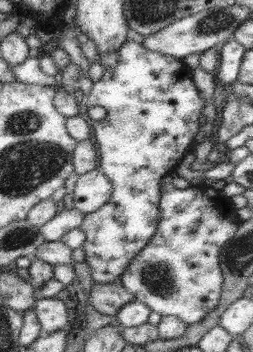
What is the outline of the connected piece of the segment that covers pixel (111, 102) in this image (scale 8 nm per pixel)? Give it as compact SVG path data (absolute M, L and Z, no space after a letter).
M127 40L120 45L117 49L117 61L115 65L112 65L109 69L105 69L101 79L96 80L90 88L90 92L85 96L85 104L88 107L94 107L100 105L105 109L105 117L99 121L91 121L91 126L94 131L94 141L98 145L98 168L104 173L112 185L112 193L110 198L96 211L90 214L84 214L82 216L82 222L80 222L80 229L85 233L84 243L81 245L84 249L84 262L89 265L91 270L91 278L93 283L110 283L118 282L120 273L126 271L130 259L148 243L148 239L152 237L152 233L156 231L157 216L159 213L160 202L160 180L167 174L175 170L180 170L182 164L184 164L188 158L185 154L189 154L189 150L192 145L192 141L197 138L198 132L198 117L200 117L200 111L204 107L204 101L200 98L196 87L191 79L191 69L188 68L180 59L174 59L168 55L162 55L156 51L149 51L144 48L141 43Z

